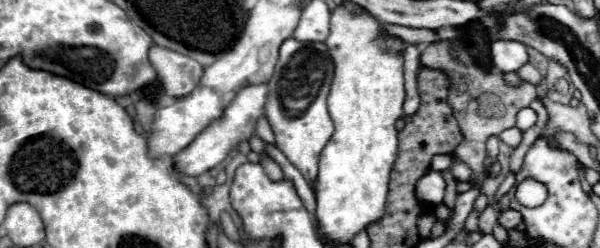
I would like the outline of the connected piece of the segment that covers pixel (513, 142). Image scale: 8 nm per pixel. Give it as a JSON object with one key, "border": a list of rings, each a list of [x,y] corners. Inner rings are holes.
{"border":[[[508,128],[508,130],[504,130],[504,132],[500,134],[500,140],[506,142],[508,146],[516,148],[516,146],[520,146],[520,142],[522,142],[522,130],[518,130],[518,128]]]}

